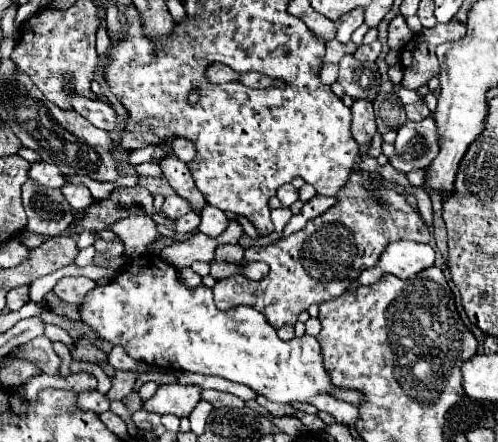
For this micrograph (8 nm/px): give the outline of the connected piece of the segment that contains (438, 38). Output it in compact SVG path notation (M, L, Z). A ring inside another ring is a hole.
M451 19L449 23L439 23L431 29L423 29L421 35L413 37L401 51L401 63L405 69L403 87L419 89L427 85L431 77L439 75L439 63L435 57L435 47L447 41L457 41L465 37L467 21Z

